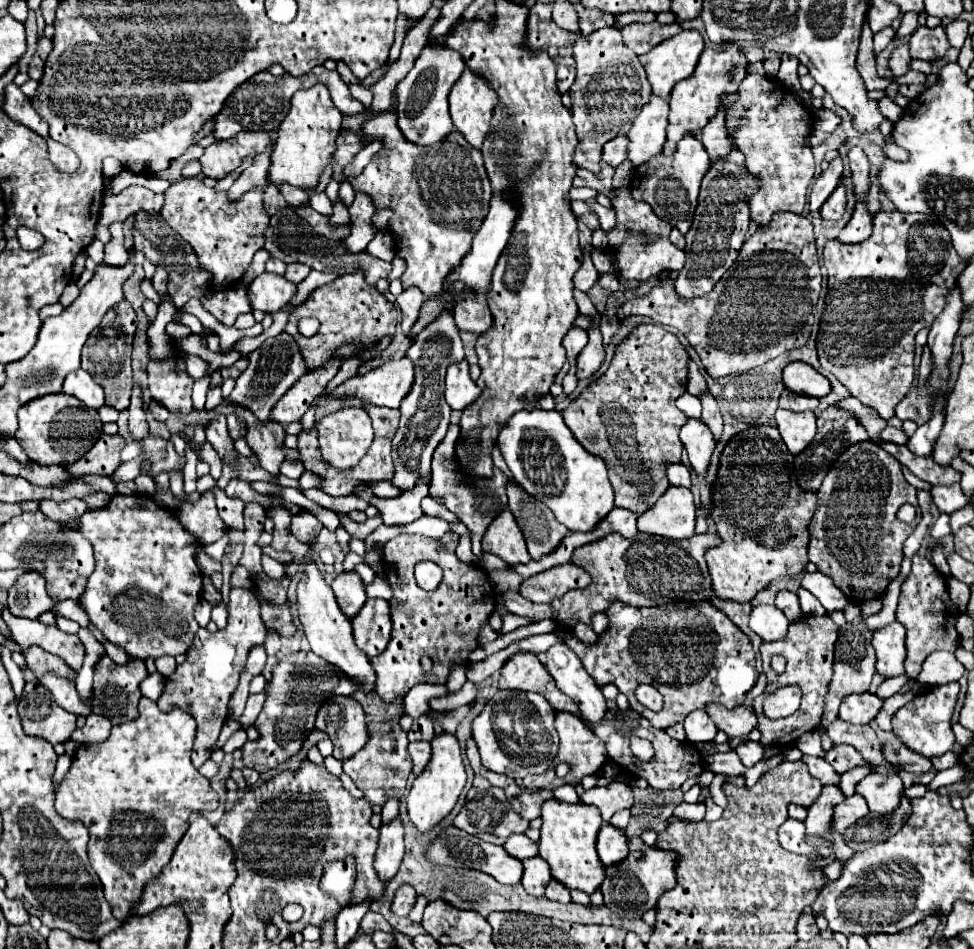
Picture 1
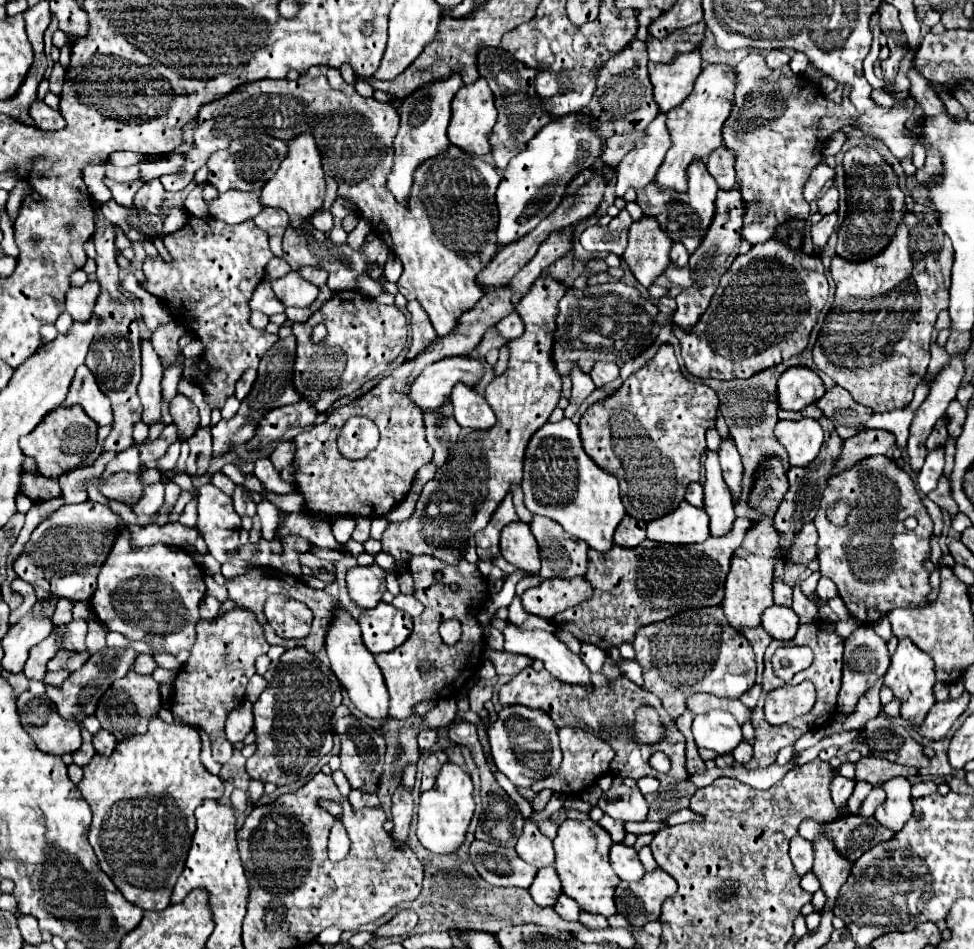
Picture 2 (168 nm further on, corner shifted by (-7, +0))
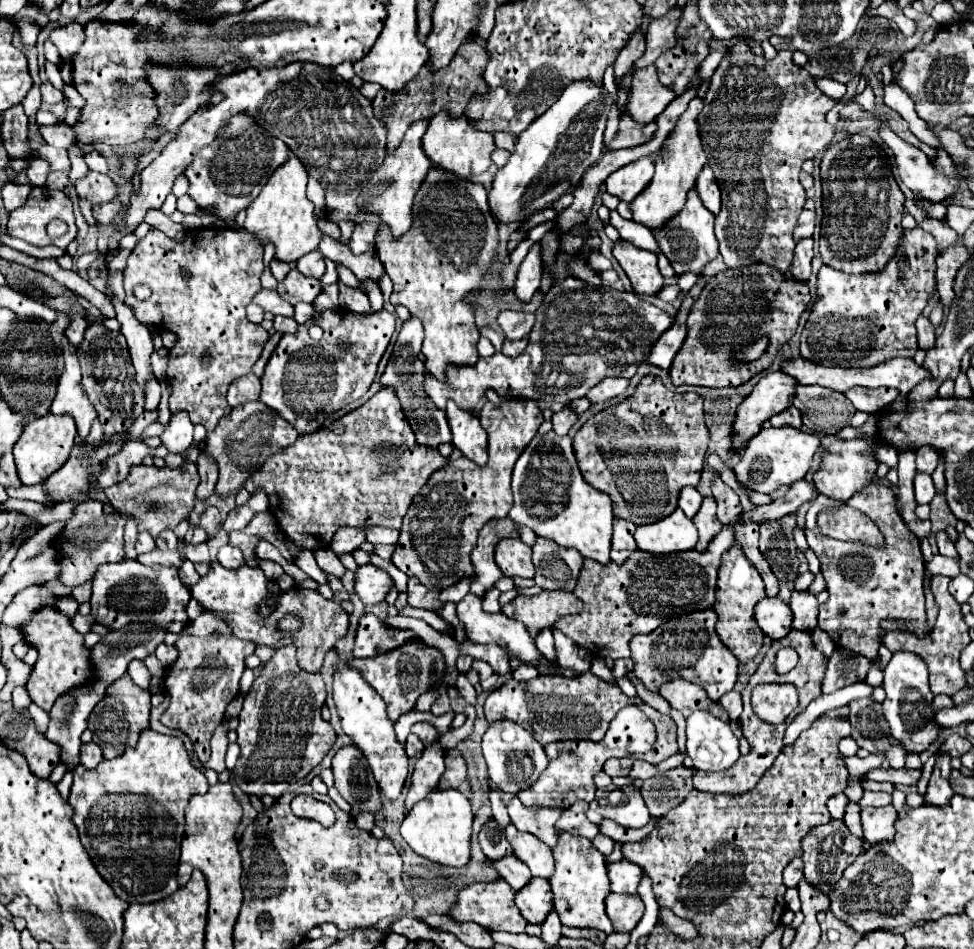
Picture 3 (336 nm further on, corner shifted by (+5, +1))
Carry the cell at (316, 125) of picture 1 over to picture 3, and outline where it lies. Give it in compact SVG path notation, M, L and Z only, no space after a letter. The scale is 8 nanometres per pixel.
M290 153L288 161L270 175L260 195L252 205L248 205L244 229L248 229L260 243L272 241L276 245L276 259L286 263L296 263L302 255L314 251L320 243L318 217L314 215L314 203L306 197L306 169L300 159Z

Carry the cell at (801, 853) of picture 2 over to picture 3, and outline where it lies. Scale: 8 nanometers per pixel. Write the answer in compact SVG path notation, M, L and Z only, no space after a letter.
M794 857L790 861L790 865L784 869L784 885L786 887L796 887L800 879L802 879L802 859Z

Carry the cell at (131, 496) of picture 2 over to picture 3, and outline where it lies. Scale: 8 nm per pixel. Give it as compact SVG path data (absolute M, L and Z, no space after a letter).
M192 461L180 465L178 469L134 465L124 481L108 487L108 499L116 511L136 515L140 531L150 531L152 537L158 537L160 531L174 529L182 519L188 519L194 507L194 491L198 481L198 465Z

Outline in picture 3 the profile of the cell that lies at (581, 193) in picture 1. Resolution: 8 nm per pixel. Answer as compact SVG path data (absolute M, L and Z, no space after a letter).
M640 157L640 161L632 161L632 165L616 169L604 185L610 195L620 197L622 201L632 201L650 183L652 173L654 173L654 159Z

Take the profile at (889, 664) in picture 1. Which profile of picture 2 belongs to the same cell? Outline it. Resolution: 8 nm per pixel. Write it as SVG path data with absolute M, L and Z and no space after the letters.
M902 638L898 642L898 648L892 656L892 664L884 676L884 684L894 692L894 698L900 700L900 718L910 722L912 726L920 726L930 708L936 704L934 660L928 654L924 654L920 648L916 648L908 638Z

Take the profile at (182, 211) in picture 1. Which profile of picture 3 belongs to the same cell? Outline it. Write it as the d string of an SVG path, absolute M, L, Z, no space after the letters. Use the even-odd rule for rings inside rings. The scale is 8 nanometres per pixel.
M200 227L190 229L184 233L182 241L170 239L162 231L150 231L134 251L130 253L124 269L124 291L126 301L140 323L156 323L162 329L174 331L178 335L176 345L170 349L170 363L168 363L168 383L172 385L170 395L170 411L188 411L192 423L206 425L208 431L216 427L220 417L228 415L232 407L226 403L228 385L252 371L252 365L262 353L264 343L268 341L268 331L260 325L254 325L246 319L246 305L252 297L262 289L260 275L264 271L262 263L262 247L256 245L254 237L248 231L236 229L214 229L214 227ZM136 285L148 285L152 295L146 301L138 301L134 297Z

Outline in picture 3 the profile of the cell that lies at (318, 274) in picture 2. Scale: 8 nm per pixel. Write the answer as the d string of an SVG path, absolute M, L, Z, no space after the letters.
M312 251L312 253L304 255L304 257L296 263L296 267L298 267L300 273L304 273L306 277L310 275L310 277L314 277L314 279L320 279L320 277L324 275L324 271L326 271L324 257L320 255L320 251Z

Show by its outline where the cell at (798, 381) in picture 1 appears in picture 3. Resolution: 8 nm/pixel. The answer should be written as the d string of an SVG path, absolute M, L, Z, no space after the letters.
M784 371L764 375L736 411L734 433L738 439L734 441L732 449L742 447L772 415L788 409L792 405L792 393L796 393L796 387L796 381L792 381L792 377L788 377Z

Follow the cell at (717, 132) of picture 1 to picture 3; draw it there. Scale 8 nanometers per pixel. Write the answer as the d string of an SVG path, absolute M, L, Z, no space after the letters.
M704 165L704 169L700 171L700 177L696 181L696 191L698 191L702 203L714 215L718 215L718 211L720 211L720 185L718 185L718 181L716 181L710 165Z

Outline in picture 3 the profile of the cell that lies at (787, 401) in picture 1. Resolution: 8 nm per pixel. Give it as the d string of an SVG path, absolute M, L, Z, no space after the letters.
M788 407L786 411L782 411L782 413L774 415L774 417L770 419L770 423L772 423L774 427L790 425L790 427L796 427L796 429L800 429L800 427L802 427L802 413L800 413L796 407Z

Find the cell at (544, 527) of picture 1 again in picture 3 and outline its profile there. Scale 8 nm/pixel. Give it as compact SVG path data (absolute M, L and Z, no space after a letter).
M536 537L532 545L532 561L536 567L534 583L542 589L574 591L582 567L582 557L576 549L560 549L554 541Z

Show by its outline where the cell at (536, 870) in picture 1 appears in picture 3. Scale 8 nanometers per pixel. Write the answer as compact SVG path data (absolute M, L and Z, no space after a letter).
M532 877L528 885L524 885L524 889L516 893L516 907L528 923L542 923L546 915L554 909L548 879Z

